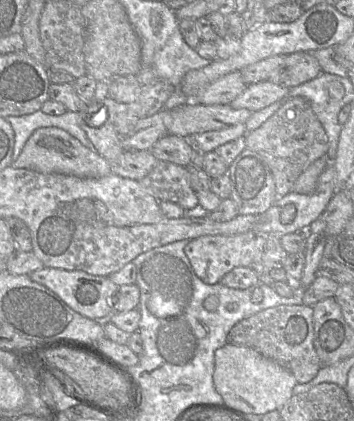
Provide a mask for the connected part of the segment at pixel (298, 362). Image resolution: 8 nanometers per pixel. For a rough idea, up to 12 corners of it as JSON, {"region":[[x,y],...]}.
{"region":[[313,307],[265,309],[237,322],[227,343],[252,348],[298,384],[322,367]]}

